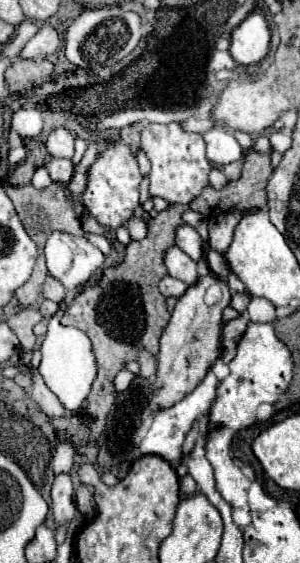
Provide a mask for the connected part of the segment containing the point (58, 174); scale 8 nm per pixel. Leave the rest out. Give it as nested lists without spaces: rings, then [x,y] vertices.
[[[53,158],[51,162],[45,164],[45,168],[47,168],[49,176],[51,176],[55,182],[67,184],[67,182],[71,180],[71,176],[73,176],[75,164],[73,164],[71,160],[57,160],[57,158]]]

